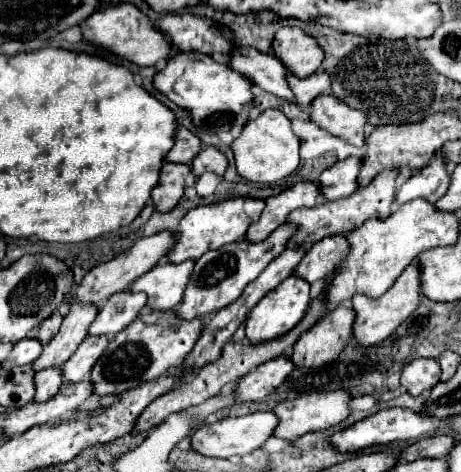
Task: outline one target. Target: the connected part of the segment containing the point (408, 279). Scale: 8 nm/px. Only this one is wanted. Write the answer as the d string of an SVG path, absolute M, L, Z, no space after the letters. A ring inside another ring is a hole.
M412 263L412 267L408 267L408 271L404 271L404 275L400 275L400 279L378 299L372 299L368 295L354 295L352 297L352 307L356 311L356 323L354 323L354 339L362 345L378 345L380 341L384 341L386 337L390 337L398 325L402 321L406 321L412 311L416 311L416 307L420 305L420 263Z

